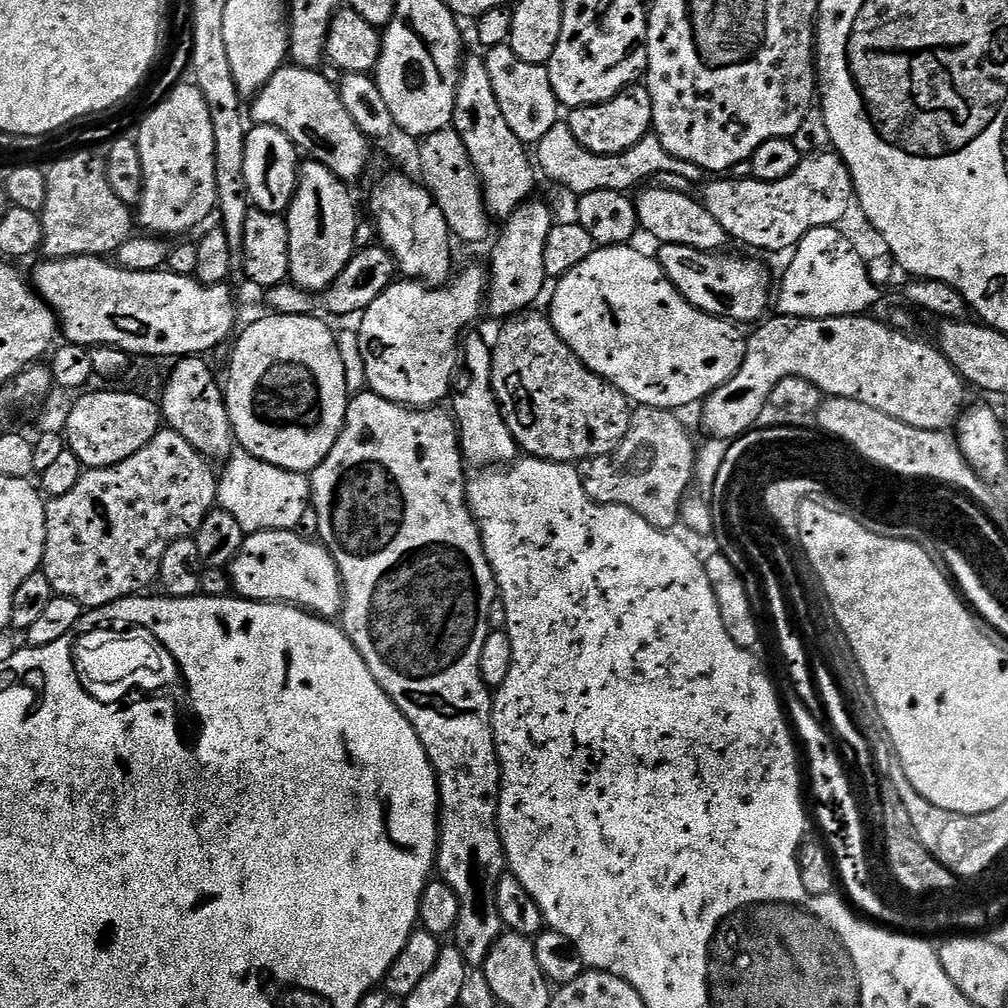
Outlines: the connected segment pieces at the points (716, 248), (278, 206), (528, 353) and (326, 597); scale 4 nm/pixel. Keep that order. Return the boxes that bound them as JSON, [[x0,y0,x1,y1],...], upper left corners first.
[[634,186,730,252],[245,124,302,213],[492,310,632,465],[230,530,344,618]]

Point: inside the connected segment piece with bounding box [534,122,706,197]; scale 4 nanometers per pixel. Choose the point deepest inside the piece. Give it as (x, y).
(562, 158)

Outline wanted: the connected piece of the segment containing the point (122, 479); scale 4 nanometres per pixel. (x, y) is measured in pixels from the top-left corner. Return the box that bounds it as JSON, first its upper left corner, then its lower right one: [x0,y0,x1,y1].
[42,430,218,610]

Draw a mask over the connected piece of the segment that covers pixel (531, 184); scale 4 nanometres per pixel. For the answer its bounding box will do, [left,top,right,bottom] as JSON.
[452,55,538,218]

